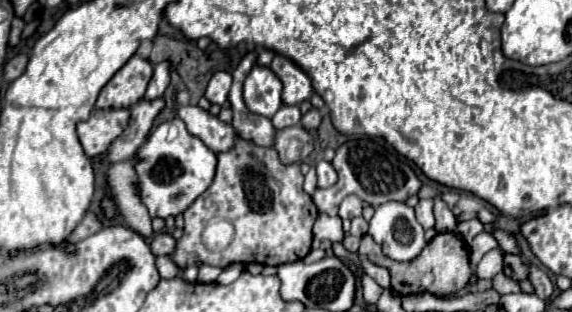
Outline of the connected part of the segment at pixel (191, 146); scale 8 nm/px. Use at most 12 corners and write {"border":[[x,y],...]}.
{"border":[[181,118],[159,124],[135,170],[153,218],[183,214],[217,156]]}

